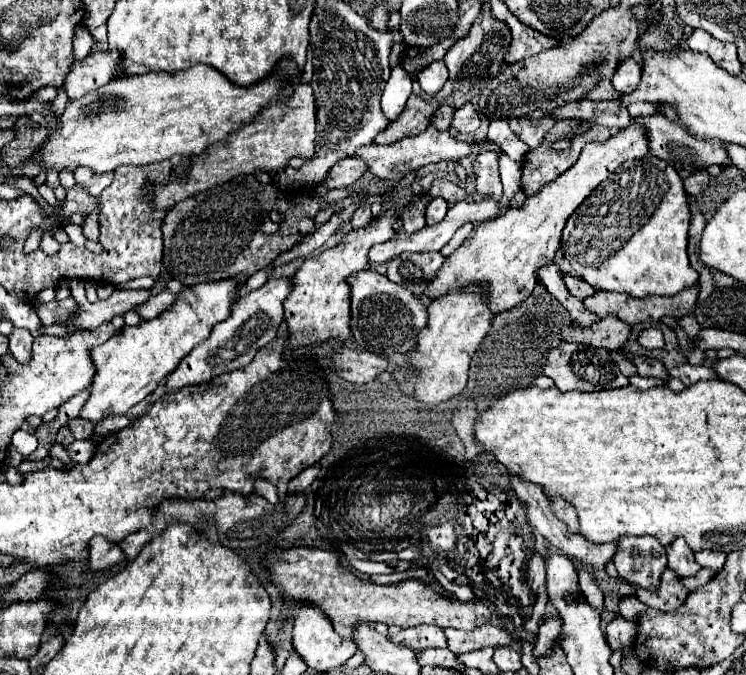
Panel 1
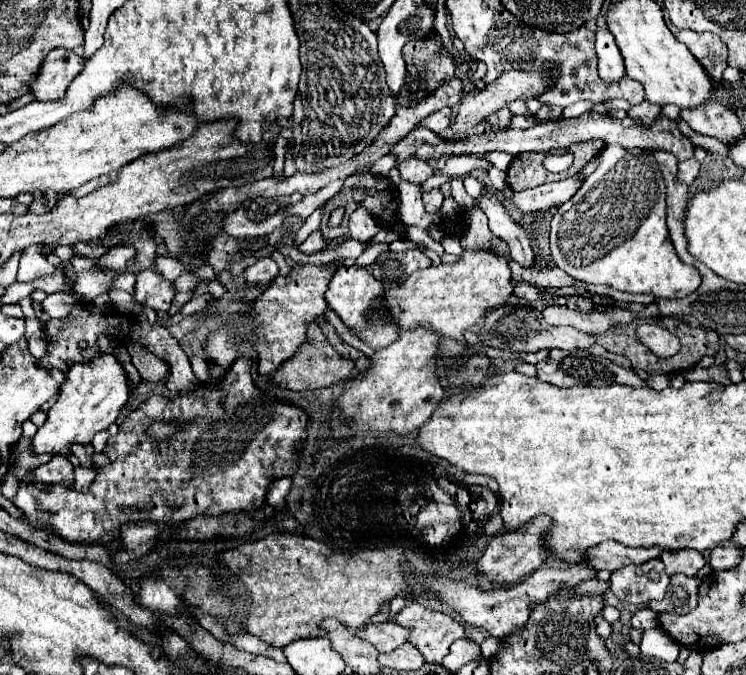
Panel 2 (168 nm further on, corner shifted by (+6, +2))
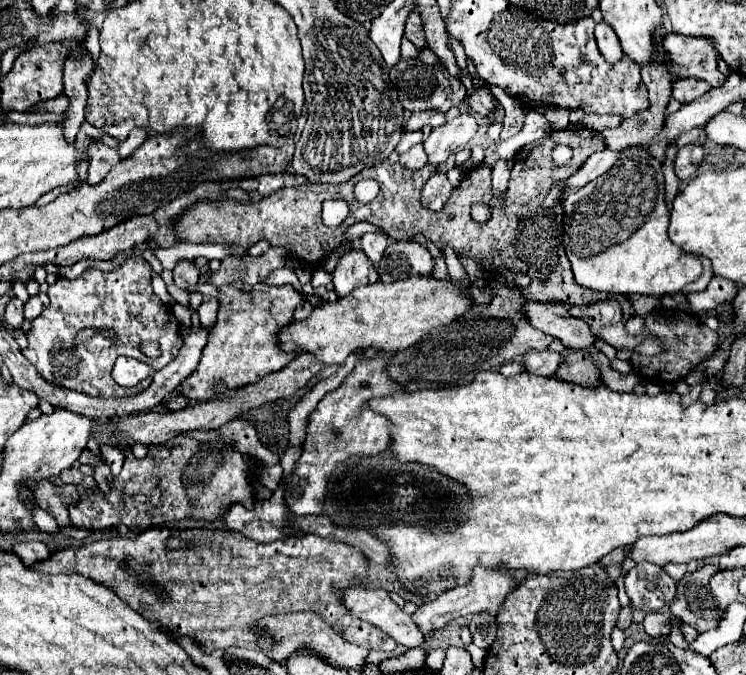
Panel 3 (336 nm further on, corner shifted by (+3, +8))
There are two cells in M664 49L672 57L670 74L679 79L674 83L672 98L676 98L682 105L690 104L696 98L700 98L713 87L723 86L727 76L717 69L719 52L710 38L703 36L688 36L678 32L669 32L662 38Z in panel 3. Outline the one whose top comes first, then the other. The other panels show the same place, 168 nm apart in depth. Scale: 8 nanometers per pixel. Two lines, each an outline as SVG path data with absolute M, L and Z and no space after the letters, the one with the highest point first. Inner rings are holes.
M669 32L662 38L664 49L672 57L670 74L675 77L697 78L710 86L723 86L727 76L717 69L719 52L710 38Z
M680 77L673 86L672 98L676 98L682 105L690 104L696 98L700 98L706 94L708 90L712 90L708 82L698 80L697 78Z

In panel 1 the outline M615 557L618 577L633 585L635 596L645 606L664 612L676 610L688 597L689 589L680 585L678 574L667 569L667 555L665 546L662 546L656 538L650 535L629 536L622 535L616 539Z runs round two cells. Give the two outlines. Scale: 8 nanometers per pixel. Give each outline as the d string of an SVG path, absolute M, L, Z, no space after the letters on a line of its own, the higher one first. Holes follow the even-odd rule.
M622 535L616 539L615 557L618 577L644 589L657 589L662 573L667 569L665 546L650 535Z
M665 569L659 580L657 589L644 589L643 586L633 585L635 596L645 606L664 612L676 610L688 597L689 589L680 585L678 574Z

